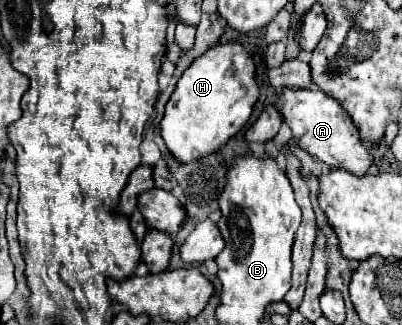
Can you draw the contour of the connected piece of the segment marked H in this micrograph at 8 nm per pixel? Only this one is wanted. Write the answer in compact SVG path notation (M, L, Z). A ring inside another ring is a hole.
M218 43L202 53L180 77L160 121L162 139L172 157L182 165L208 157L220 151L246 125L256 101L258 85L252 57L238 43Z

